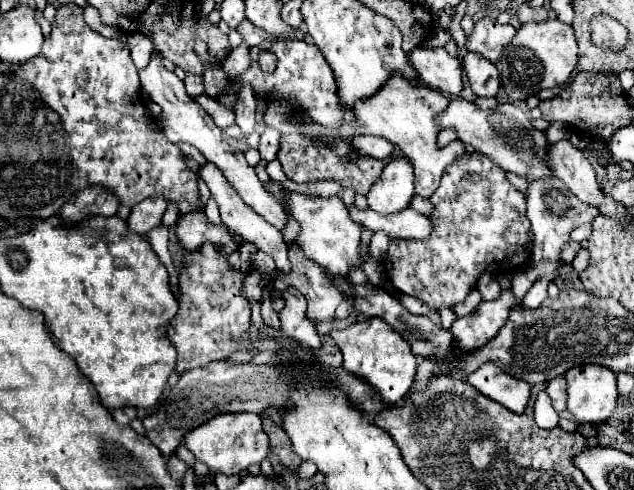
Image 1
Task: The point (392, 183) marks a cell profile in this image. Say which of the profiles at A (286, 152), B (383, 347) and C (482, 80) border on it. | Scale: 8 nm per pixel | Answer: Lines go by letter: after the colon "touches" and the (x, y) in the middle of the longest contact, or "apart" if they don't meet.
A: touches (377, 179)
B: apart
C: apart

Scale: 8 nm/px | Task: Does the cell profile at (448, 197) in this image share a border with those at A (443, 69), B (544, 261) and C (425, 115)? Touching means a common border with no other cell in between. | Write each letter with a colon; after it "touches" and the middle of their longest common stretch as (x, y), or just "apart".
A: apart
B: touches (527, 217)
C: touches (443, 174)

